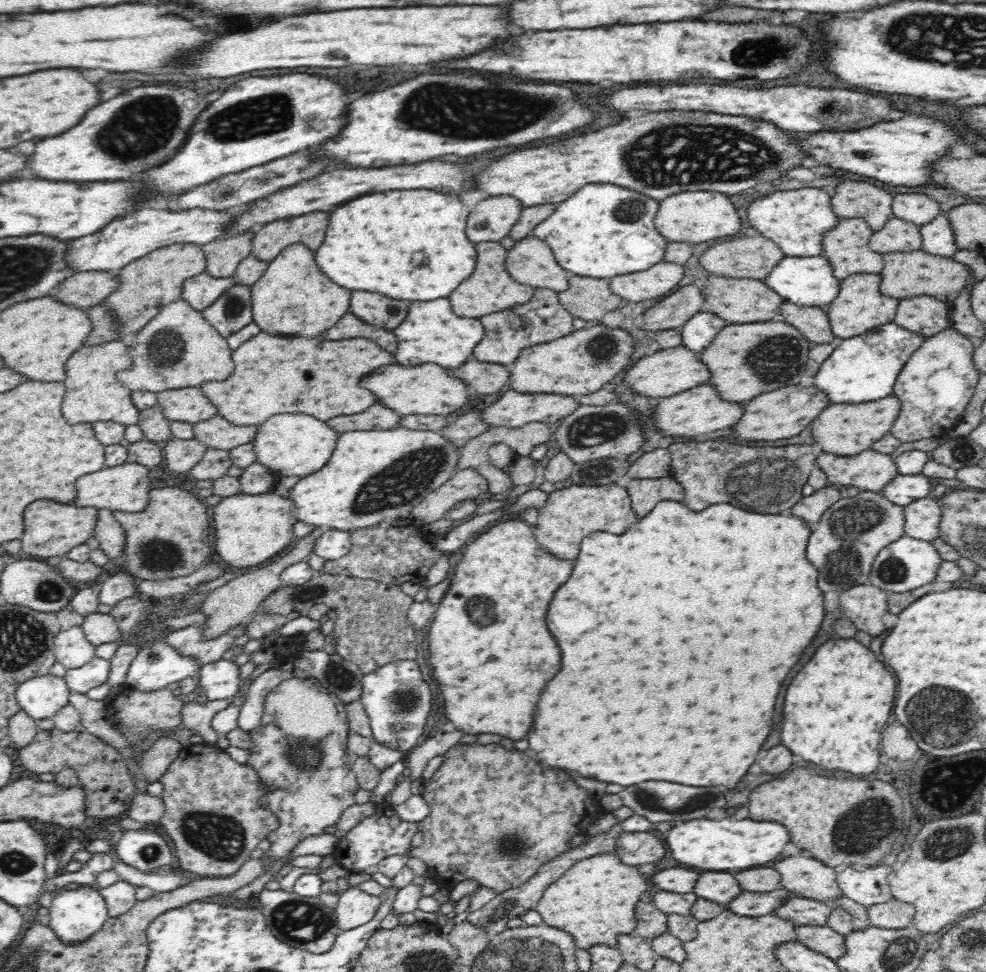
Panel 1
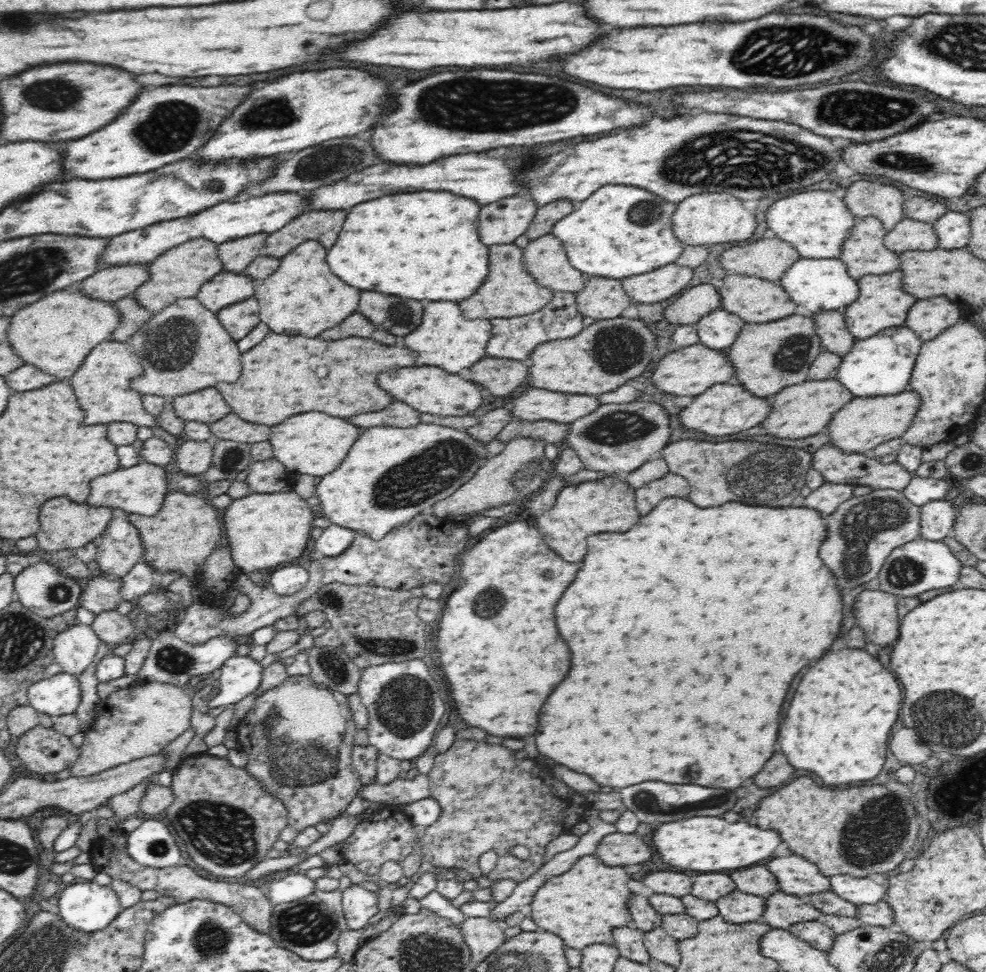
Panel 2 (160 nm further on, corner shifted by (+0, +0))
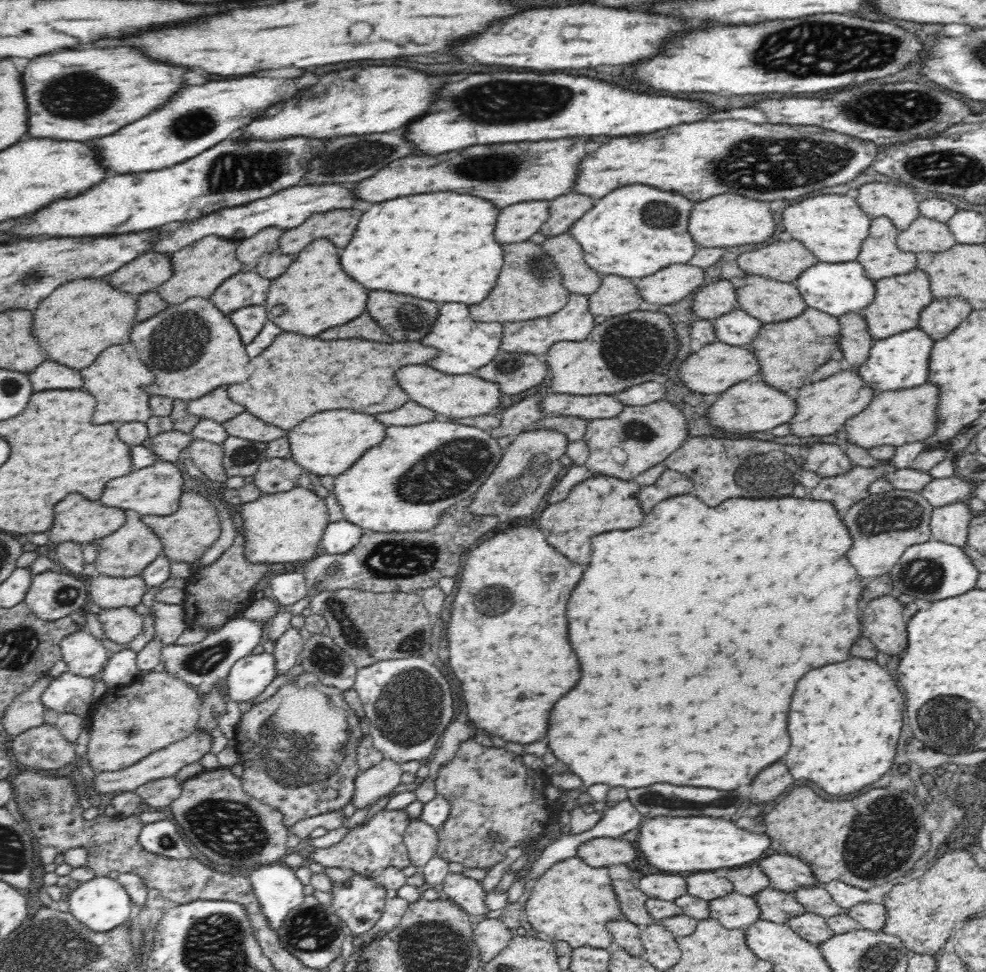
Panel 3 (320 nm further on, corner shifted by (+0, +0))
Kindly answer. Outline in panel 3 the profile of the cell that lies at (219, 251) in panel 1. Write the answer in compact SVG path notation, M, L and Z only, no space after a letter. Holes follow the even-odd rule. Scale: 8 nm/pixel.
M272 226L241 240L236 249L236 256L243 264L244 270L253 269L263 254L277 252L284 231L286 231L284 228Z

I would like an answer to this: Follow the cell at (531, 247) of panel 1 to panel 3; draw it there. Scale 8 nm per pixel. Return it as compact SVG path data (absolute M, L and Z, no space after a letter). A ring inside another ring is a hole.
M569 232L548 237L541 246L562 270L564 288L583 295L591 295L600 288L602 276L585 263L583 248Z

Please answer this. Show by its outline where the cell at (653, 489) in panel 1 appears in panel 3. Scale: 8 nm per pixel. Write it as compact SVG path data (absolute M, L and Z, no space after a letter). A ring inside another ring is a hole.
M666 469L658 480L650 486L642 486L639 492L640 506L644 512L650 512L658 502L682 494L694 495L694 483L687 475Z

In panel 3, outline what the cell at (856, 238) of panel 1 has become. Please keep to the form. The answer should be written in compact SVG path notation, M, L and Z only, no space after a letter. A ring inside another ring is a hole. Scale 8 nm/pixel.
M887 217L876 218L872 220L872 228L870 228L870 236L862 243L857 262L866 269L868 278L872 281L887 279L888 277L900 276L904 273L912 272L917 268L917 258L915 253L904 252L898 248L897 238L902 230L896 229L896 225Z

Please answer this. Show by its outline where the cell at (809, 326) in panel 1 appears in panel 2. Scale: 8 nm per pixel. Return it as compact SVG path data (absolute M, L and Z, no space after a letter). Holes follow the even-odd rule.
M838 310L812 315L816 323L817 333L821 338L821 344L838 356L846 356L852 350L857 339L848 330L845 323L845 313Z

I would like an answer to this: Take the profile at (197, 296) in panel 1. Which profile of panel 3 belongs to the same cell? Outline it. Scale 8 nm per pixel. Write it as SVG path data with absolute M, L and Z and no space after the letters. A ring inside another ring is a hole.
M253 269L242 270L218 287L210 299L229 316L240 308L264 305L270 286L271 281L259 276Z

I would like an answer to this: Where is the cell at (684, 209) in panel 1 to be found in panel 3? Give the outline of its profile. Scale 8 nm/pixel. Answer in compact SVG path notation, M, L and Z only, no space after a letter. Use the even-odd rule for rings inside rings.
M721 194L696 203L688 221L688 232L698 246L706 248L762 243L774 234L774 228L776 222L768 202L750 200L738 194Z

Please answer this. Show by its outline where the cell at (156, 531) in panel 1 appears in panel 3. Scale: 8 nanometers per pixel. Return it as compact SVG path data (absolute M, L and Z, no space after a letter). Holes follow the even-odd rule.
M182 493L179 509L168 516L141 516L141 521L150 527L164 545L163 554L172 562L194 562L210 548L220 536L221 520L218 509L200 494Z

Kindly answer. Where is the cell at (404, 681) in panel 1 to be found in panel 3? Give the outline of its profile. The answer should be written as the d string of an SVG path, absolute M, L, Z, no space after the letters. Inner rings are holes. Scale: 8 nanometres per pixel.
M424 657L384 660L360 668L353 690L356 690L369 720L373 746L384 754L385 759L400 764L413 760L429 761L439 738L454 716L454 702L448 680L433 661Z

